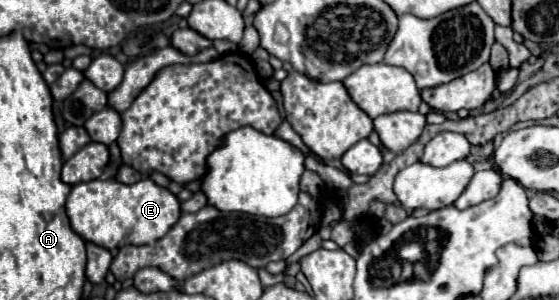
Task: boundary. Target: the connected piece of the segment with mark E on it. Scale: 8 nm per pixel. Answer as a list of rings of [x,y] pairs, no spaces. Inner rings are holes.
[[[93,179],[71,187],[67,197],[67,215],[79,237],[111,251],[125,245],[149,245],[161,239],[181,217],[179,205],[181,203],[173,193],[155,185],[151,179],[143,179],[133,185],[125,185],[115,179]]]

